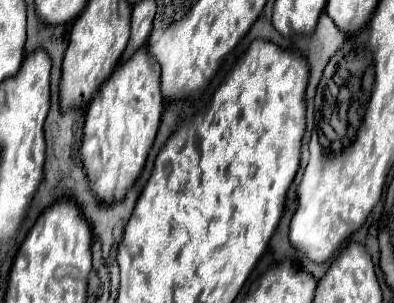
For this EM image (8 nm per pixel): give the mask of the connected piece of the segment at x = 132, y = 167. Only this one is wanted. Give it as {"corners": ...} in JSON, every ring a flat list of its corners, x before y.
{"corners":[[143,46,133,58,119,62,113,74,101,84,93,96,83,128,83,166,95,196,107,204,123,200,125,192,139,178,149,148,153,146,163,112,163,96,159,84,159,66]]}

